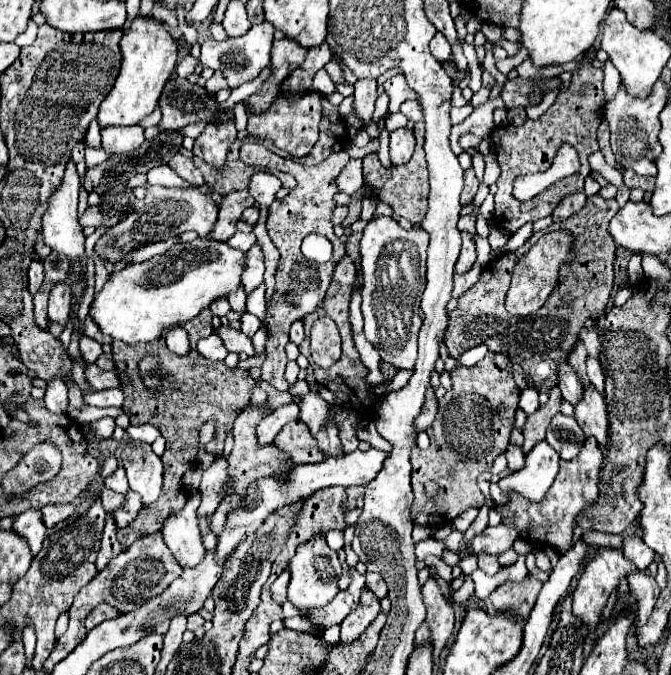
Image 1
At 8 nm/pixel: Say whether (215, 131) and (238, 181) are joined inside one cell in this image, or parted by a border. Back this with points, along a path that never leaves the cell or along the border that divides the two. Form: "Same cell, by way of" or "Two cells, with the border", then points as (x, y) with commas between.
Two cells, with the border (195, 157), (200, 157), (205, 163), (212, 166), (215, 171), (221, 172), (226, 167), (228, 148), (237, 138)

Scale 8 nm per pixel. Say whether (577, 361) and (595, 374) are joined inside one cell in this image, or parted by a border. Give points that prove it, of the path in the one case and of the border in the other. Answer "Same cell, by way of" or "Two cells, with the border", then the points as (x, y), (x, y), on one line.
Two cells, with the border (587, 355), (586, 372), (588, 378), (590, 379), (590, 383)

